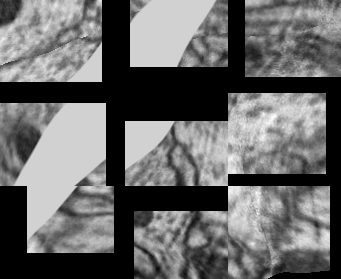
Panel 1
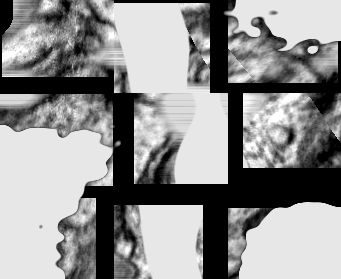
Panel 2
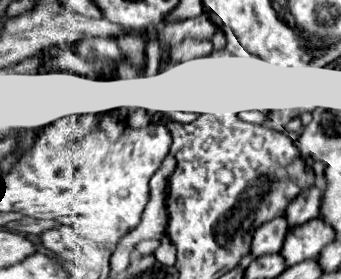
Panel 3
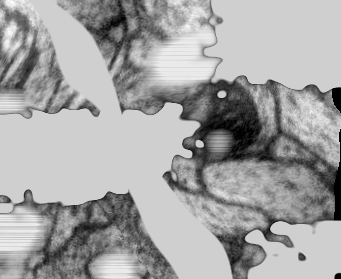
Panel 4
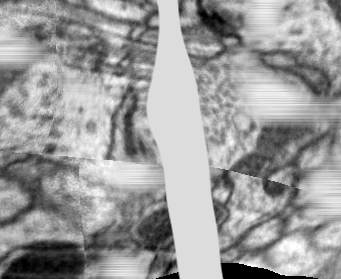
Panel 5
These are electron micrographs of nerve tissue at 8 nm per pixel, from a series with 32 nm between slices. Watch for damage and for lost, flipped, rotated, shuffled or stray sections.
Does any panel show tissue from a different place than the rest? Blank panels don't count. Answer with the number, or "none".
4

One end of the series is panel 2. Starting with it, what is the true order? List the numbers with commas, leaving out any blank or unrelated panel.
2, 5, 3, 1

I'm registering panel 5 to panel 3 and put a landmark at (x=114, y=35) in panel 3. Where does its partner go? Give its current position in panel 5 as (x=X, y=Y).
(x=99, y=23)

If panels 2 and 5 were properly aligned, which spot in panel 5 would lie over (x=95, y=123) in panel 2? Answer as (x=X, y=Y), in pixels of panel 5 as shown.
(x=84, y=81)

